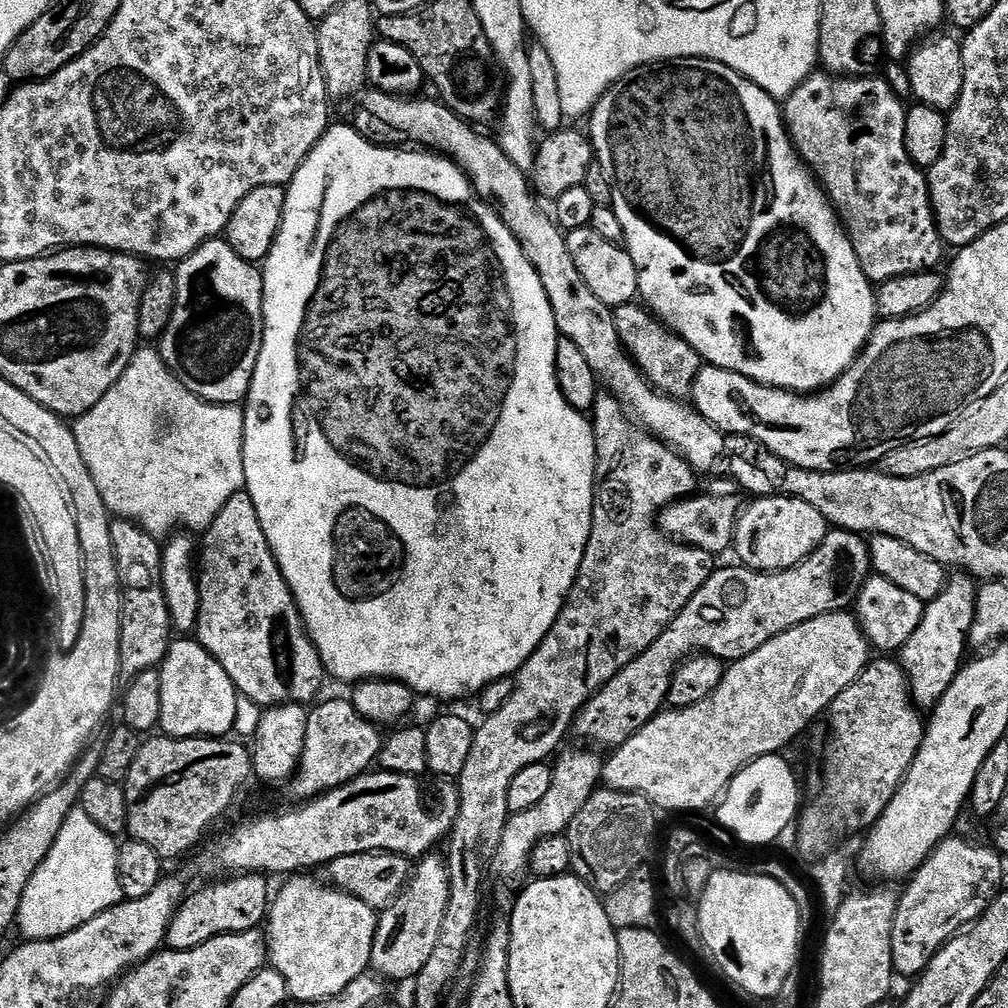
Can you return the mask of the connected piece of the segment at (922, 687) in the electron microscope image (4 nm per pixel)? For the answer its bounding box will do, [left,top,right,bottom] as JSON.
[898,574,977,710]

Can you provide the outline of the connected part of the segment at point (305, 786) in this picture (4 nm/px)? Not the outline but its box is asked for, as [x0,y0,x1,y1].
[286,699,385,802]

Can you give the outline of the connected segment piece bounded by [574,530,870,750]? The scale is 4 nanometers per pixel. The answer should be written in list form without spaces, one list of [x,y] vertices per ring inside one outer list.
[[[829,530],[826,538],[812,553],[802,562],[790,566],[781,572],[755,572],[752,568],[735,566],[736,568],[717,567],[702,582],[700,589],[682,606],[682,610],[672,619],[670,626],[634,658],[610,682],[606,682],[599,688],[581,708],[574,721],[574,736],[585,740],[585,745],[593,749],[608,748],[615,750],[622,747],[642,726],[646,726],[659,716],[665,707],[670,690],[672,676],[676,667],[687,660],[688,657],[697,654],[713,656],[725,662],[741,660],[746,654],[754,654],[758,646],[766,646],[770,638],[778,638],[786,630],[798,626],[802,622],[810,622],[810,618],[818,618],[822,614],[831,612],[843,612],[851,609],[854,604],[853,593],[848,591],[855,589],[864,583],[870,575],[870,544],[859,532],[845,532],[843,530]]]

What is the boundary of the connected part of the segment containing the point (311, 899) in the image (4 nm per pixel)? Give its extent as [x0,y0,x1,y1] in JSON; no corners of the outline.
[266,874,378,1001]

